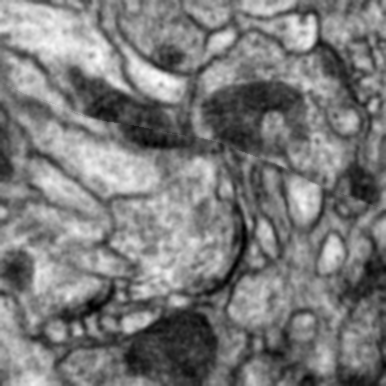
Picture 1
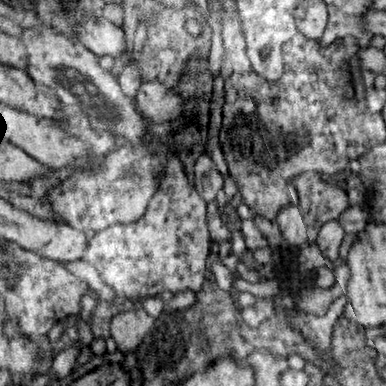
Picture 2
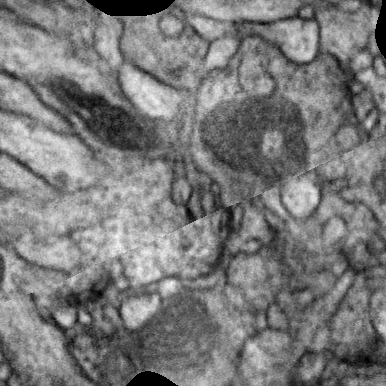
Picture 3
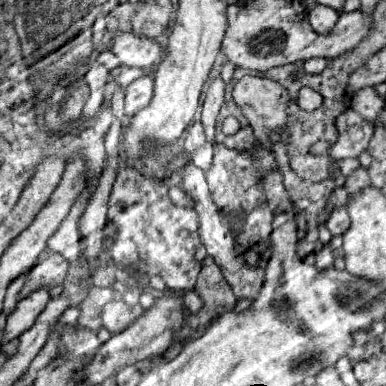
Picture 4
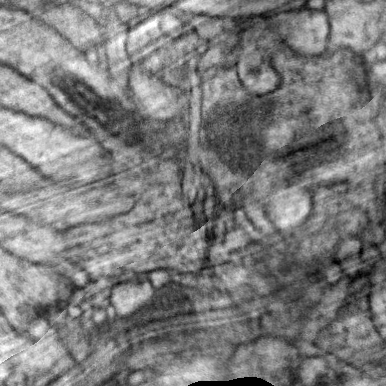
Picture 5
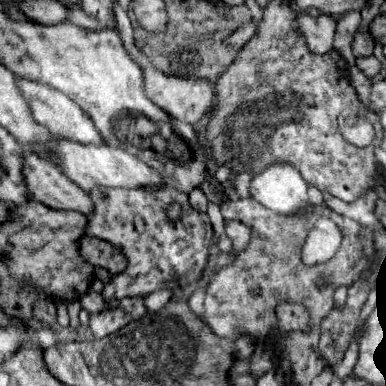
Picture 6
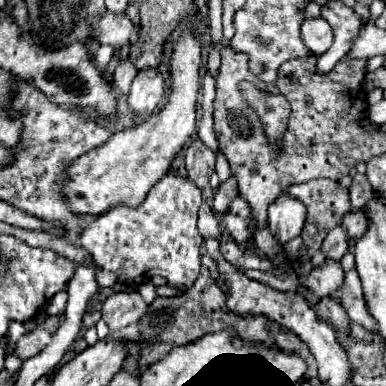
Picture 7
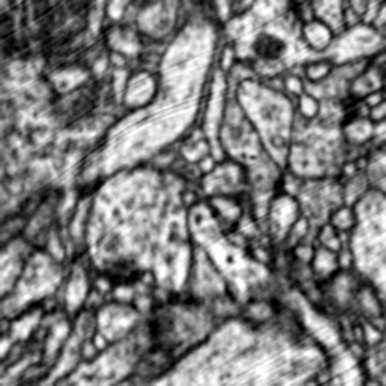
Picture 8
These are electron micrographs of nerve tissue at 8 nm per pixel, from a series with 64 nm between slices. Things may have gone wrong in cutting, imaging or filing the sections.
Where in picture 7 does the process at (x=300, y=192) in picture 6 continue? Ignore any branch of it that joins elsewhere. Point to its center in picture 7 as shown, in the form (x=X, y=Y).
(x=287, y=216)

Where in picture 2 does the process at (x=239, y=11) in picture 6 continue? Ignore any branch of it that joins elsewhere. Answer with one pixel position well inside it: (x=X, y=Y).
(x=168, y=45)

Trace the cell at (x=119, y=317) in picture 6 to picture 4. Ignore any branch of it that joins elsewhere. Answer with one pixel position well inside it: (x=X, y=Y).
(x=117, y=315)

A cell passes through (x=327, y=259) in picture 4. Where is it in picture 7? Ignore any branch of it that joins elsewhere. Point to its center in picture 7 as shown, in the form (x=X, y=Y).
(x=328, y=278)

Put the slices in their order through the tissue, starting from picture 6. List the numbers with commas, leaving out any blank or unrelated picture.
6, 1, 3, 5, 2, 7, 8, 4

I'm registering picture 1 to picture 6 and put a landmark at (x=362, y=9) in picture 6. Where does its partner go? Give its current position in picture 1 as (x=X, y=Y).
(x=348, y=4)

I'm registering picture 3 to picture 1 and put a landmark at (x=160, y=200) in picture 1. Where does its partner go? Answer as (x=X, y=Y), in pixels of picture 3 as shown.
(x=119, y=193)

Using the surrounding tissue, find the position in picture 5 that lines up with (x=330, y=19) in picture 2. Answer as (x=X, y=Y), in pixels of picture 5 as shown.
(x=330, y=29)

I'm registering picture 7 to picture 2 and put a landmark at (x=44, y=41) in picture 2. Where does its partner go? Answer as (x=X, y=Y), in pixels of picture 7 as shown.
(x=39, y=43)

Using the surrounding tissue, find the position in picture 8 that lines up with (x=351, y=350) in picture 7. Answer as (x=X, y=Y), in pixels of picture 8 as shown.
(x=358, y=346)

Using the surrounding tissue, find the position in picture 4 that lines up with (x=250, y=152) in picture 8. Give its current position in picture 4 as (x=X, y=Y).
(x=244, y=148)

